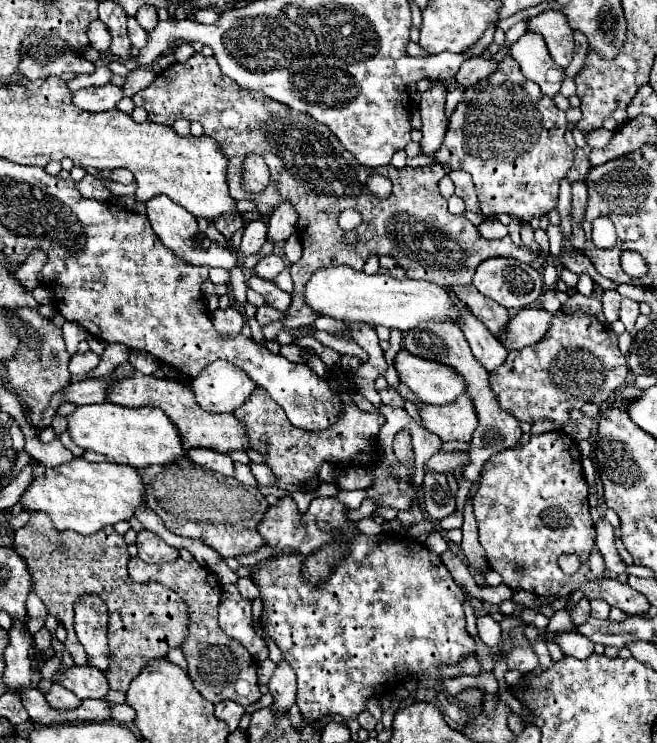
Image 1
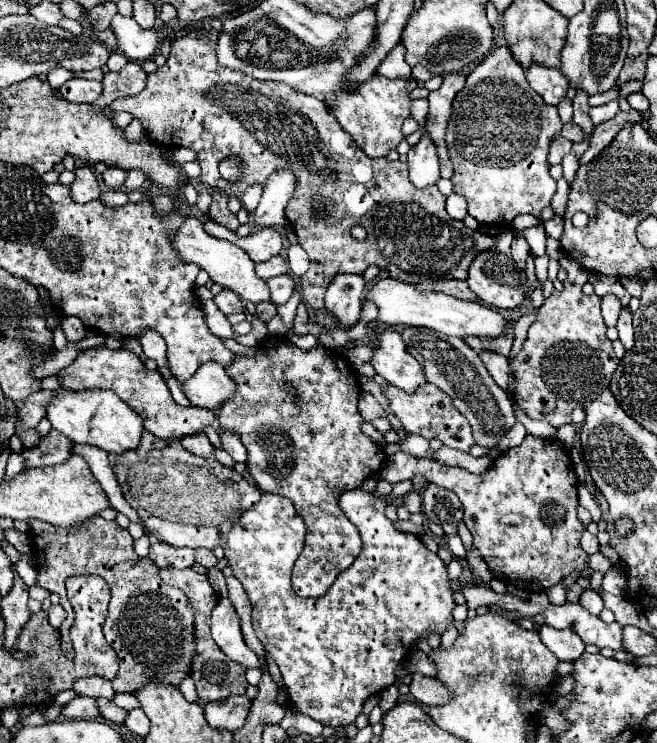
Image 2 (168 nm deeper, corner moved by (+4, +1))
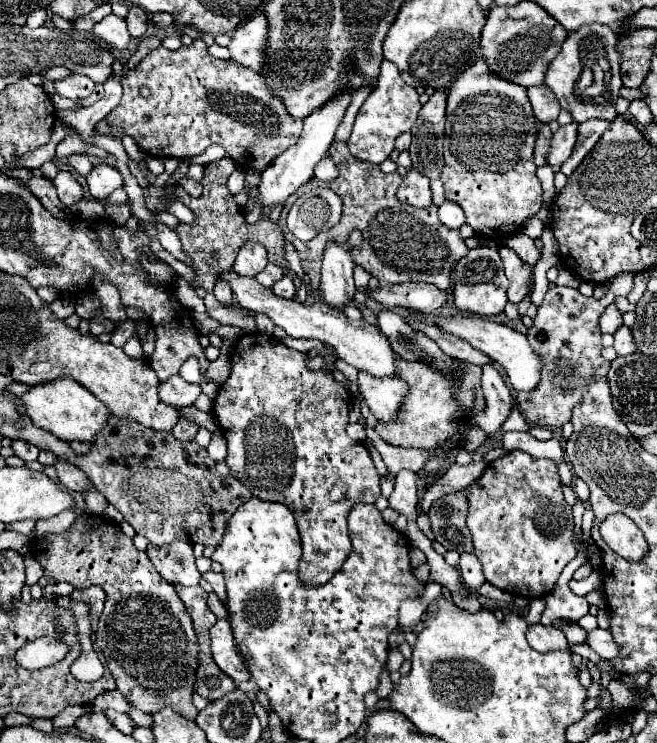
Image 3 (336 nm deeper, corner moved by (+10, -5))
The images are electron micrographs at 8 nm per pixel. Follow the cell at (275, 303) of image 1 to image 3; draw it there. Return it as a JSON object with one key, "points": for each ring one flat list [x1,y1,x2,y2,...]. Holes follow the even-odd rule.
{"points":[[285,274,285,276,273,286,273,292,275,292,277,296,281,296,281,298,287,298,287,300,295,298,295,284,293,284,293,278,291,278,289,274]]}

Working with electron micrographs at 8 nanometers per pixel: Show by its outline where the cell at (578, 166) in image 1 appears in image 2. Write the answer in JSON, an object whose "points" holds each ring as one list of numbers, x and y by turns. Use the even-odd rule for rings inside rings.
{"points":[[563,136,555,138,555,142,551,142,551,150,549,150,549,164,561,164,563,156,567,156,571,152,571,146,573,146,573,142,569,142]]}

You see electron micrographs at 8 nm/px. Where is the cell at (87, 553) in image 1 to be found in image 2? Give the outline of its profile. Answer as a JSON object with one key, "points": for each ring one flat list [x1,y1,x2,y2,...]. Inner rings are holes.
{"points":[[101,516,91,518,83,530,63,530,35,518,29,518,27,524,39,570,37,582,41,588,59,594,61,606,67,612,65,622,59,626,63,654,73,659,69,626,74,622,75,613,67,600,65,582,69,576,101,576,113,592,113,614,107,618,107,642,119,656,119,672,113,678,115,692,135,692,149,678,179,686,183,676,191,670,195,652,193,610,181,590,167,586,159,578,159,566,155,562,149,558,141,560,133,552,131,534,115,520]]}

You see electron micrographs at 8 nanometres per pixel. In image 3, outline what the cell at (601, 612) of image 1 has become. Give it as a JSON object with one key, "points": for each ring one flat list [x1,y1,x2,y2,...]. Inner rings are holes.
{"points":[[561,572,553,592,545,596,545,612,541,624,553,624,553,620,571,620,577,622,589,612,589,602,583,596,577,596,569,590,569,580,573,574]]}

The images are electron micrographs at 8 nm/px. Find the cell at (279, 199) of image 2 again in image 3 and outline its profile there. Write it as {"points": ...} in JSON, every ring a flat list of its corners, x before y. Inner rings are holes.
{"points":[[343,92,341,96,333,98,327,104,327,108,321,108,321,110,313,112,313,116,309,116,303,122,303,134,299,136,297,144,291,146,289,150,285,150,285,154,277,156,273,160,273,166,269,164,265,168,263,178,261,178,261,186,259,186,259,198,261,198,261,204,265,206,265,210,271,210,273,206,285,202,299,186,303,186,305,182,311,180,313,168,325,156,325,152,329,150,329,146,333,142,333,136,335,136,335,130,337,130,339,122,343,120,343,114,345,114,345,108,349,106,349,102,351,102,351,92]]}

